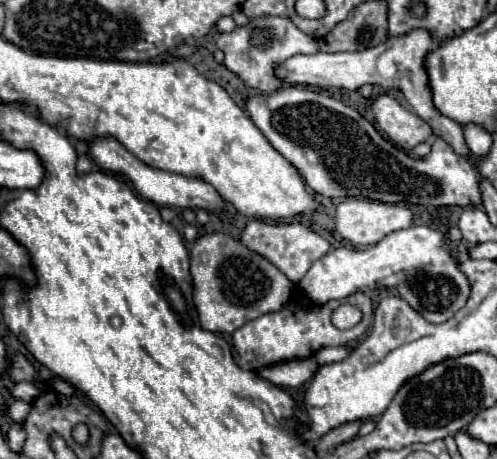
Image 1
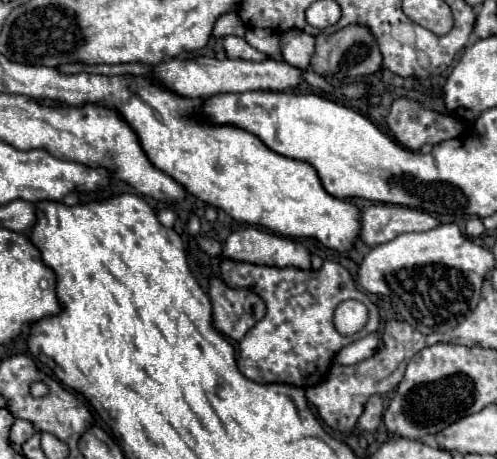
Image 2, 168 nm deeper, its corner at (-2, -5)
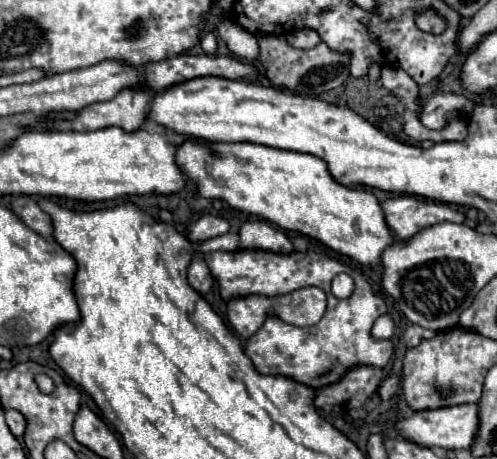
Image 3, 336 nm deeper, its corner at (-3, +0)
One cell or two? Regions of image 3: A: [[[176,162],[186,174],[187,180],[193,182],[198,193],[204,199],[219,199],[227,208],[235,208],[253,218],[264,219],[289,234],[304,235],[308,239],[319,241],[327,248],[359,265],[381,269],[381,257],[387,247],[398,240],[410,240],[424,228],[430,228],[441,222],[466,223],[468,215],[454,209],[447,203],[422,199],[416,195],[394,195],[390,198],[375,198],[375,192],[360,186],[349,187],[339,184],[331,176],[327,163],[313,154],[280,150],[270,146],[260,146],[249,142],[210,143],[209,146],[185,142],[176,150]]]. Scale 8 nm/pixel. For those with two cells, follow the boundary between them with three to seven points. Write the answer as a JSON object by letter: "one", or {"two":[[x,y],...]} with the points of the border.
{"A":{"two":[[381,200],[386,224],[398,239]]}}

